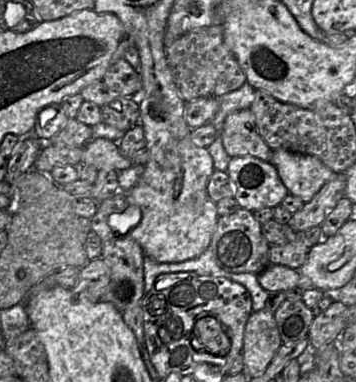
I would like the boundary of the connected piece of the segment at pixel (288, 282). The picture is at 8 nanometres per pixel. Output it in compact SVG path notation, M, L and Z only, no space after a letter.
M272 264L258 274L258 282L269 293L284 292L294 287L300 287L302 290L314 288L312 282L302 276L299 270Z

